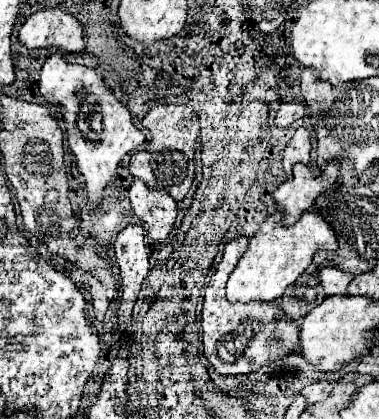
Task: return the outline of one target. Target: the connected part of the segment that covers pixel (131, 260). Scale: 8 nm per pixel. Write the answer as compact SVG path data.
M126 226L114 244L120 268L120 294L140 294L140 286L148 276L148 248L144 244L142 226Z

